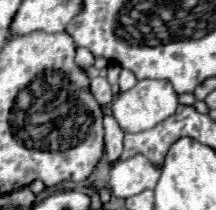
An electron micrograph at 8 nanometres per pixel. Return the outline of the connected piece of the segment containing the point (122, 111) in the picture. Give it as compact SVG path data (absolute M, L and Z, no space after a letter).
M140 80L134 88L122 92L112 112L124 132L142 132L172 116L178 108L178 94L166 80Z

